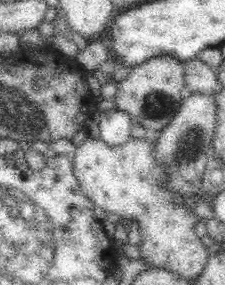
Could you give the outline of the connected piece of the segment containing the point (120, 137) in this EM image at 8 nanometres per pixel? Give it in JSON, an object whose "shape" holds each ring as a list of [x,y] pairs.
{"shape":[[[118,108],[105,111],[94,118],[96,128],[100,131],[100,139],[104,143],[117,146],[123,144],[130,137],[132,120],[130,114]]]}

